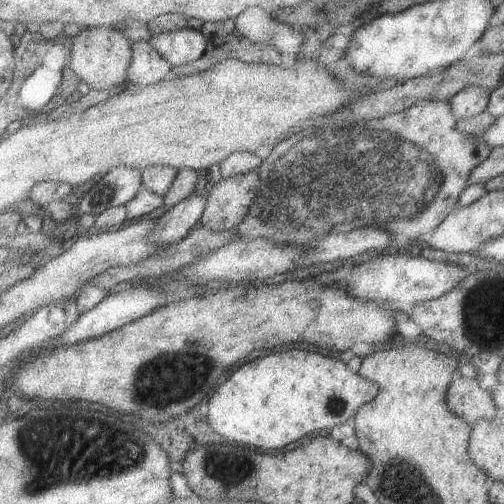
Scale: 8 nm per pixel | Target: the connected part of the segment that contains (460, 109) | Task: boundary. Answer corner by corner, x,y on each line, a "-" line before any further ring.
479,85
464,88
450,100
454,115
461,120
487,111
491,93
490,89

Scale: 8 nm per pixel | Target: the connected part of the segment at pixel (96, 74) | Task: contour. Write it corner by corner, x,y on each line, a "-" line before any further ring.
86,27
72,37
71,68
91,90
111,91
117,86
127,86
133,57
134,42
115,27

